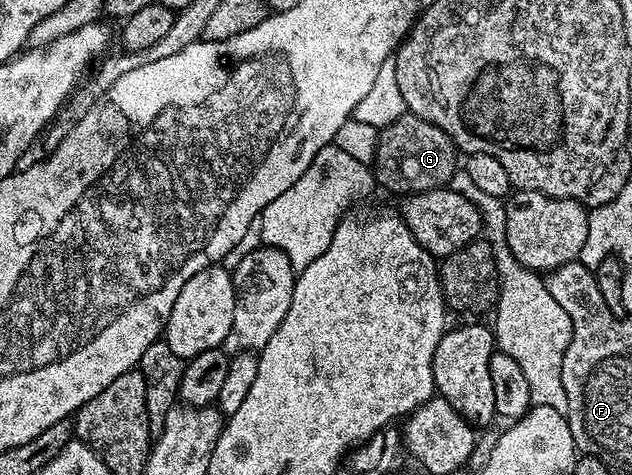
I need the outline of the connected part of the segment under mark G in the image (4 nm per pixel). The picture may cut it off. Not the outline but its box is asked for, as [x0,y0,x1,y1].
[372,111,458,195]

